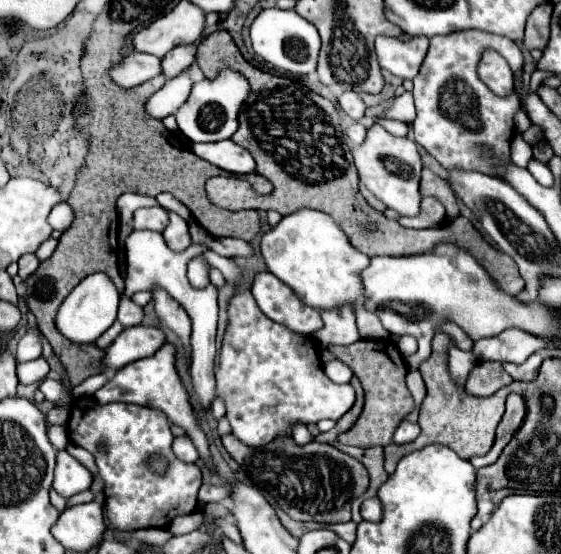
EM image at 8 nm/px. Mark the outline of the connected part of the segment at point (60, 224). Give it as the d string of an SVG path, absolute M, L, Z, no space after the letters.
M60 202L58 206L52 208L52 212L50 212L50 216L48 216L48 222L50 222L50 226L52 226L54 230L64 232L64 230L70 226L72 216L74 216L74 214L70 212L68 204L66 204L66 202Z

